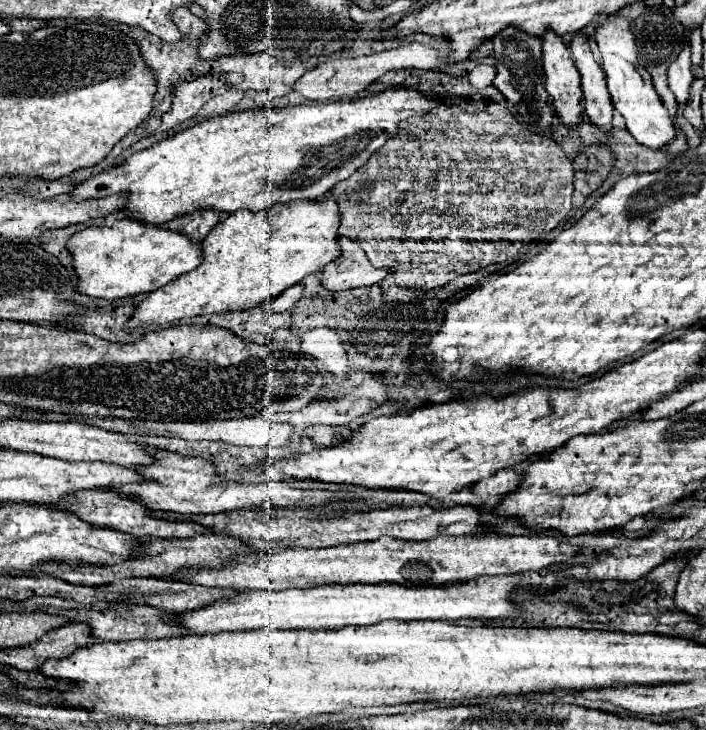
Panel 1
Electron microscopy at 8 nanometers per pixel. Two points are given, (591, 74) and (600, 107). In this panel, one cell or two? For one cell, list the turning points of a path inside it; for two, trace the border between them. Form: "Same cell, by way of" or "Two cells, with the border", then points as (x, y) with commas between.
Same cell, by way of (596, 85)

